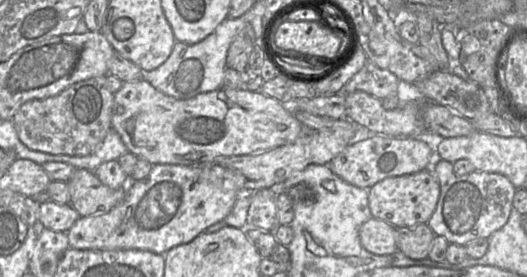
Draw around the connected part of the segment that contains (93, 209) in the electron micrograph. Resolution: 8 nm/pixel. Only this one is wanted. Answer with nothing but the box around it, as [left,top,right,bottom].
[69,168,127,216]

